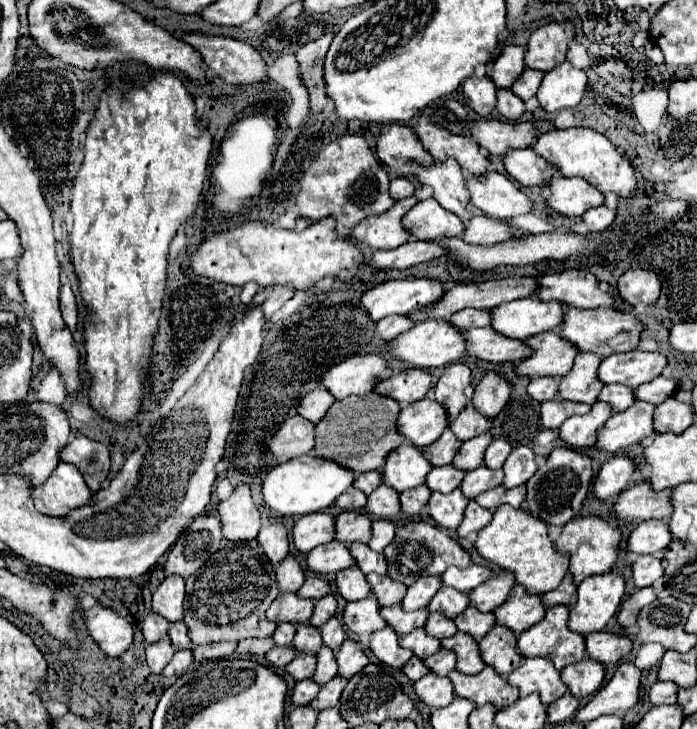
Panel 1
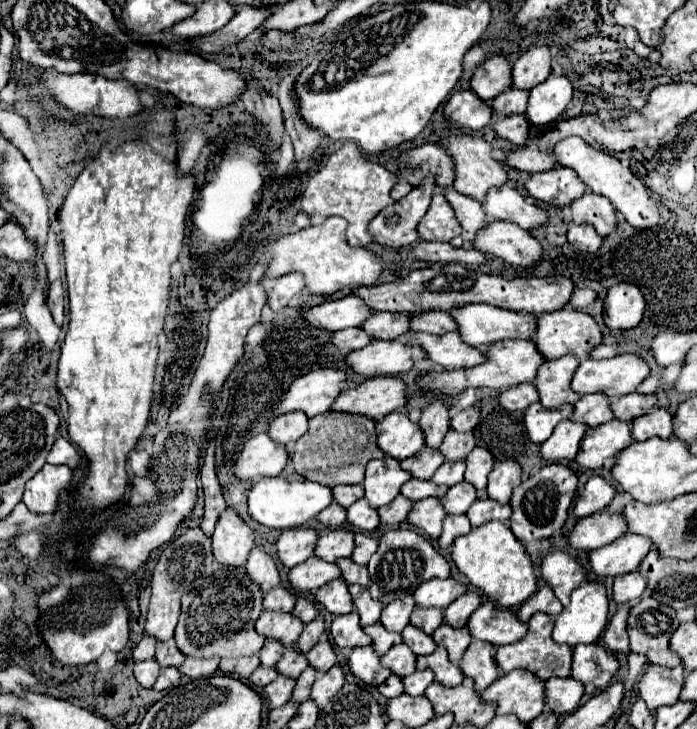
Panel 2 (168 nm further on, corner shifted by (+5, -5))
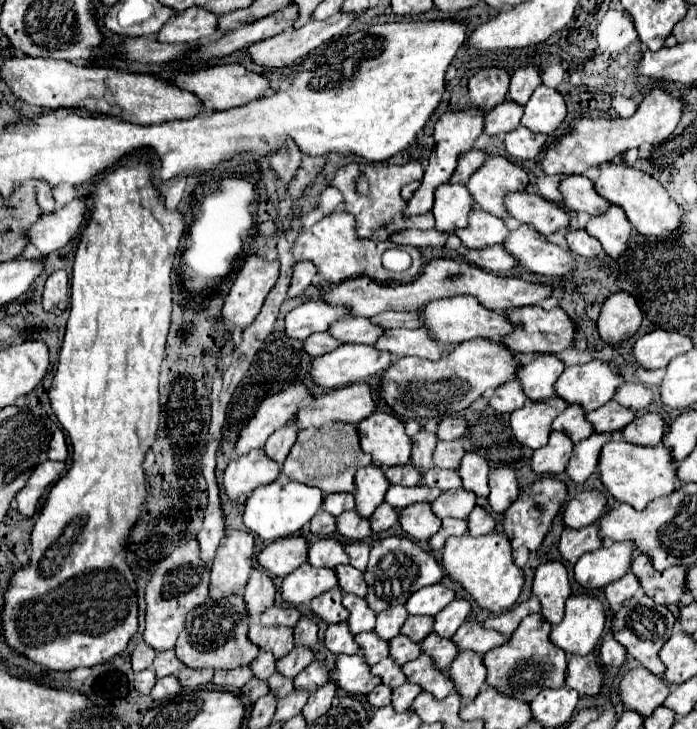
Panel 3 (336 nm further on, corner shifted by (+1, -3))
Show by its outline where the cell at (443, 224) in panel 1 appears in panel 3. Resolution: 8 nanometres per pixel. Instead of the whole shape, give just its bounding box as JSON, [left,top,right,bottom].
[432,184,472,232]

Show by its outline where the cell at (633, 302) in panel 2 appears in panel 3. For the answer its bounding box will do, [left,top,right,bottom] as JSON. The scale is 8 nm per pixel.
[596,292,642,344]

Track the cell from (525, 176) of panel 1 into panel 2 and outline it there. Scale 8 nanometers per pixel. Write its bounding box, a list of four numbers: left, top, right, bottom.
[526,166,588,208]

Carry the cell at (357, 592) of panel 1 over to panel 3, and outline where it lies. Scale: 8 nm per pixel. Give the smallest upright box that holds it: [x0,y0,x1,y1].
[310,588,348,624]

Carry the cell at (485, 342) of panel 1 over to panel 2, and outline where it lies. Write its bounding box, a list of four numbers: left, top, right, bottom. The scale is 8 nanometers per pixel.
[404,332,484,370]

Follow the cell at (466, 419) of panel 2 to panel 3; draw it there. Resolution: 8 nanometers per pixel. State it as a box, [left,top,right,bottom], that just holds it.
[438,416,466,440]

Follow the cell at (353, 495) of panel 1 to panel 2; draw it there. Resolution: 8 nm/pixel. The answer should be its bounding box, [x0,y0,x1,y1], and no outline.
[316,504,346,528]

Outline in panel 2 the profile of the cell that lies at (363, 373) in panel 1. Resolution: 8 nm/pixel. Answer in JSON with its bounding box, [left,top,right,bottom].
[270,368,346,418]

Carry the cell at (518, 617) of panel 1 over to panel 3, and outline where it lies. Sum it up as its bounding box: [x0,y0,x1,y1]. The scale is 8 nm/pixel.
[452,620,510,654]

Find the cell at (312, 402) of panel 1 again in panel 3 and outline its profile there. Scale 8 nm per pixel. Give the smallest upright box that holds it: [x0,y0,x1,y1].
[264,422,300,464]

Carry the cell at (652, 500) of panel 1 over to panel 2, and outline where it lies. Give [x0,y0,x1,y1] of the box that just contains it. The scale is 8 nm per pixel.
[568,510,626,552]

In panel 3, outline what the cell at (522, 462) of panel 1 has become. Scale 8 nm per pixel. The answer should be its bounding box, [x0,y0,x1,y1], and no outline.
[488,466,518,514]

